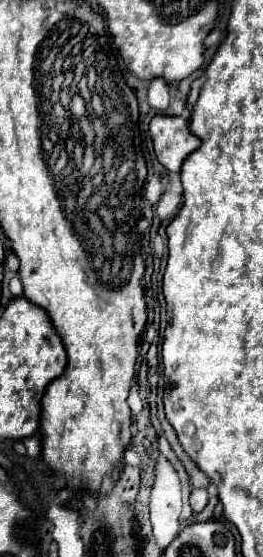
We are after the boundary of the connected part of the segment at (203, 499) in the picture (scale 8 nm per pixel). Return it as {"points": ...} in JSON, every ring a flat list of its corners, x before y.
{"points":[[193,489,193,491,191,491,189,503,191,503,193,513,199,513,199,511,207,505,207,501,209,501,209,495,207,495,207,491,205,491,205,489]]}

